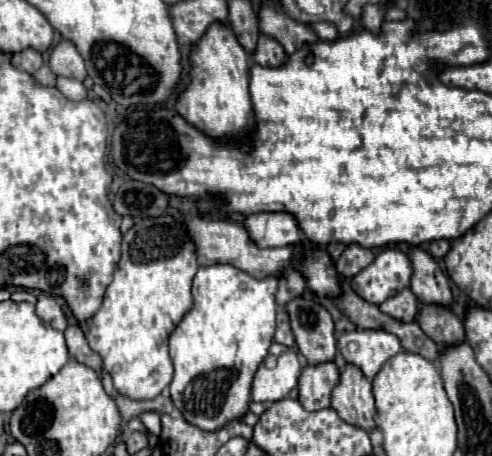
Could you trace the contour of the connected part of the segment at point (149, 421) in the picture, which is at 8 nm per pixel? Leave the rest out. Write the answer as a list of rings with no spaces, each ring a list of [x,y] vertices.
[[[146,412],[140,416],[140,420],[148,428],[148,432],[152,432],[154,436],[160,434],[160,416],[156,412]]]

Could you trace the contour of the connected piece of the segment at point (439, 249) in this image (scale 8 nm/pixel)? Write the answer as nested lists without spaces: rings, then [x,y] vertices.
[[[438,240],[438,242],[430,244],[430,254],[434,258],[444,258],[448,252],[450,252],[450,242],[448,240]]]

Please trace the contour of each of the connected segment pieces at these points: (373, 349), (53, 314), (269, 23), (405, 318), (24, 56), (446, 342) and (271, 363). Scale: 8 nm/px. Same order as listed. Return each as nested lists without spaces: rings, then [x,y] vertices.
[[[354,330],[338,338],[338,350],[348,364],[354,364],[372,380],[386,360],[396,356],[402,346],[394,334],[384,330]]]
[[[40,296],[38,304],[36,304],[36,314],[48,322],[50,326],[54,326],[56,330],[66,330],[68,320],[64,316],[64,310],[60,308],[60,304],[52,298],[52,296]]]
[[[266,2],[262,6],[260,30],[262,30],[262,34],[278,40],[288,56],[292,56],[306,44],[318,42],[318,36],[306,24],[286,18],[286,14],[278,14],[278,10],[274,10],[274,2]]]
[[[404,288],[402,292],[390,296],[386,302],[382,302],[380,310],[384,314],[390,314],[392,318],[398,318],[400,322],[414,322],[416,314],[418,314],[418,298],[410,288]]]
[[[22,50],[18,54],[12,54],[12,66],[22,72],[34,74],[42,66],[42,54],[36,50]]]
[[[424,306],[420,310],[418,324],[442,348],[452,348],[466,342],[464,324],[456,318],[456,314],[450,308]]]
[[[274,342],[264,358],[260,370],[254,376],[252,400],[254,402],[278,402],[296,388],[302,374],[298,350]]]

